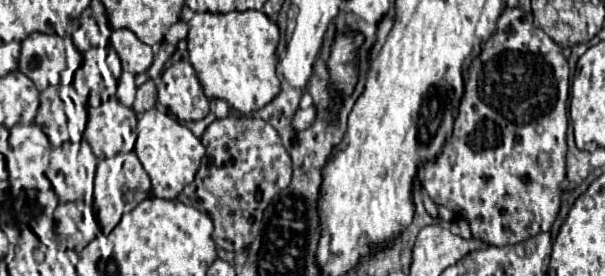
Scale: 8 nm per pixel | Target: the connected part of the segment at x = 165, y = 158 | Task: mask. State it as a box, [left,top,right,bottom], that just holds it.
[133,109,205,199]

